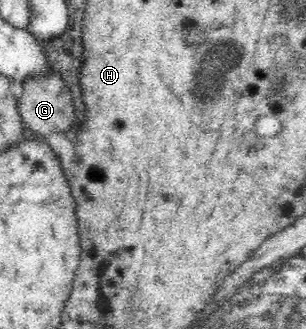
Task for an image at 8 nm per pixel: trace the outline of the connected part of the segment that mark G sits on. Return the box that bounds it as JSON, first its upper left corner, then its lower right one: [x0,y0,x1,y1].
[17,72,74,138]

